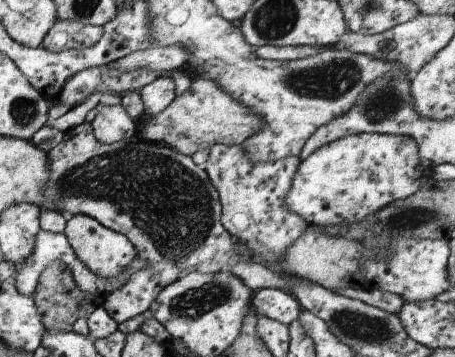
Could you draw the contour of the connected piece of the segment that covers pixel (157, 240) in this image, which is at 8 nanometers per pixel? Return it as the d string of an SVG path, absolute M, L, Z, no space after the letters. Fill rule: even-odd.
M84 122L65 132L63 141L51 149L48 168L45 199L49 210L67 217L87 215L120 232L147 263L123 287L98 303L118 325L146 313L165 287L189 273L231 271L254 293L259 289L290 292L295 287L291 274L271 271L249 255L235 251L233 237L220 221L219 195L206 169L195 165L191 156L139 137L113 144L100 143L94 137L92 125Z

